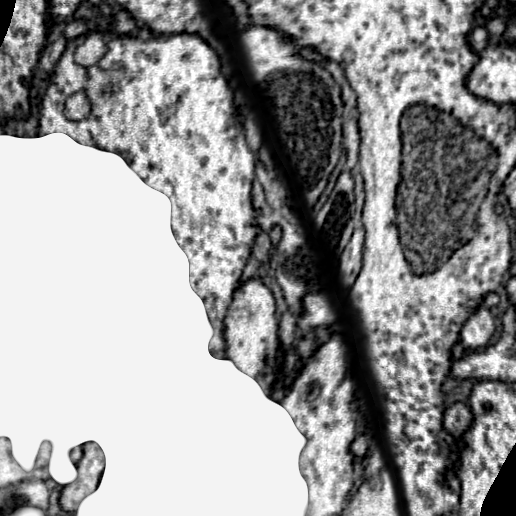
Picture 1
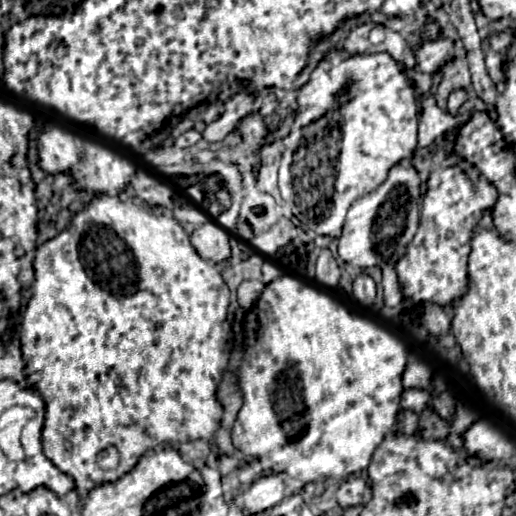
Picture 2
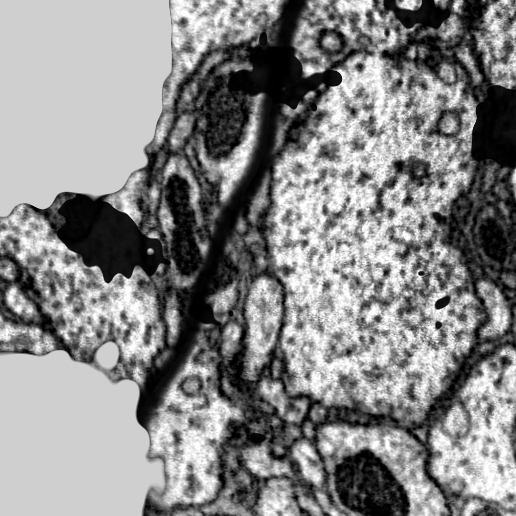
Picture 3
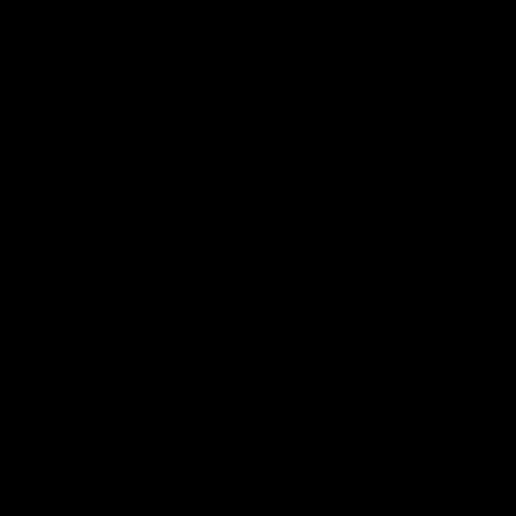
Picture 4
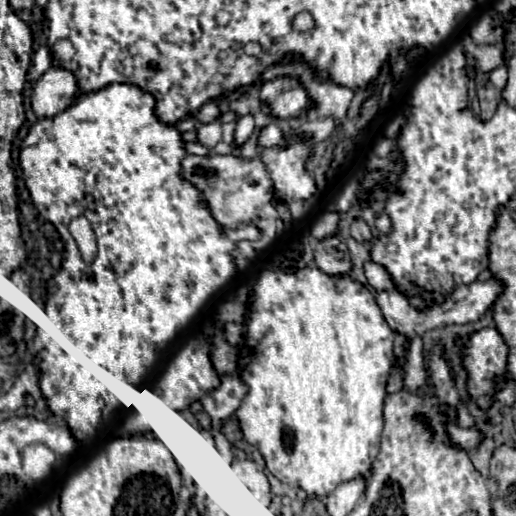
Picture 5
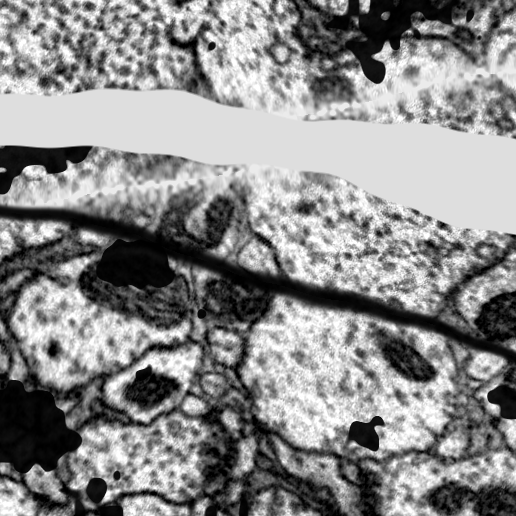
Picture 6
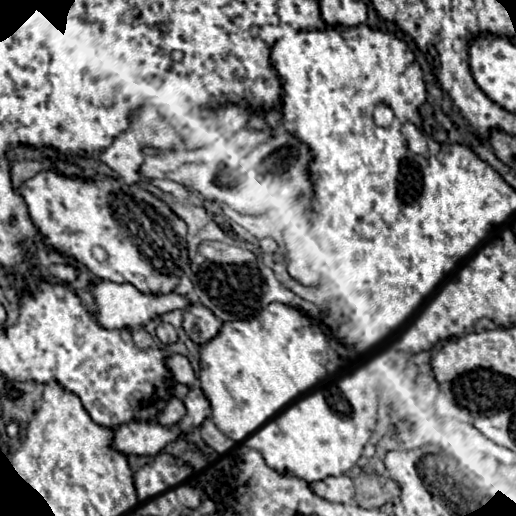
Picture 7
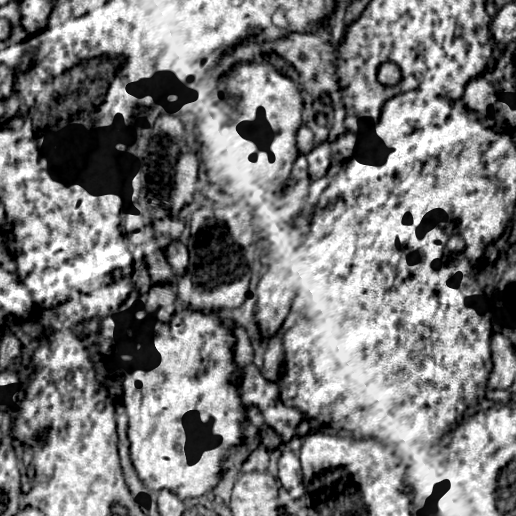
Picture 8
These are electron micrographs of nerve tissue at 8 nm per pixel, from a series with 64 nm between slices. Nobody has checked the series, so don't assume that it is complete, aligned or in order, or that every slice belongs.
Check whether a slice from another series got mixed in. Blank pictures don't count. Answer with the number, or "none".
none

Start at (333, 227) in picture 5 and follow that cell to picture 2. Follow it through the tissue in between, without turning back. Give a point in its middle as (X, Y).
(380, 228)

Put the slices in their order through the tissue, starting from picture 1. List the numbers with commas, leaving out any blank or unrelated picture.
1, 3, 8, 5, 7, 6, 2

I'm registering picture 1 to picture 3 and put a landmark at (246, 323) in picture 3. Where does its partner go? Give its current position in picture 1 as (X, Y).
(268, 320)

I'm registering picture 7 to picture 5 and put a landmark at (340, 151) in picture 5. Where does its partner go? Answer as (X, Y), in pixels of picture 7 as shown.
(135, 199)

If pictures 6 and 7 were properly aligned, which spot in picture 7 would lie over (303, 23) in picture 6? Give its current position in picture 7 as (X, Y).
(419, 98)

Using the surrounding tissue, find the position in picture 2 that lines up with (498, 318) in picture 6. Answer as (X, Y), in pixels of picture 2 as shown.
(181, 496)

